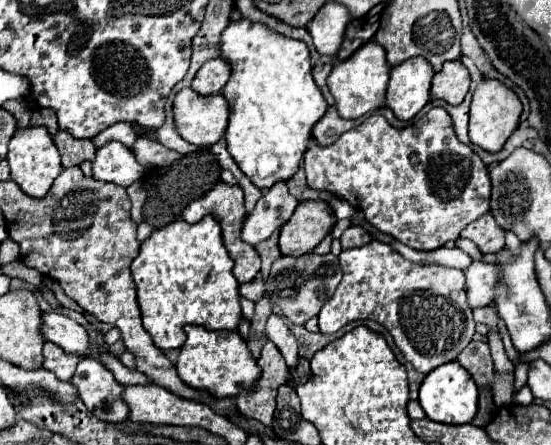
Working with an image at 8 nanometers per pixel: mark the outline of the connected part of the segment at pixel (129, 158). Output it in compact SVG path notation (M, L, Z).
M109 141L103 147L99 147L91 165L93 177L97 181L109 181L121 187L129 187L143 175L143 167L135 161L131 149L127 149L119 141Z

